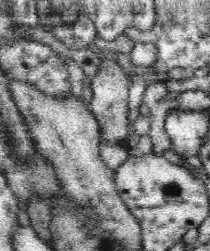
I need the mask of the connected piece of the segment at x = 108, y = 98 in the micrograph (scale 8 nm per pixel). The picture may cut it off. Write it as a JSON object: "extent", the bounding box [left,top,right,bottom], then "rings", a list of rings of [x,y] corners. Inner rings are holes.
{"extent":[89,51,130,147],"rings":[[[102,51],[106,57],[100,58],[100,66],[96,75],[91,80],[93,97],[89,102],[89,110],[96,117],[97,124],[101,128],[101,140],[106,145],[120,144],[125,147],[129,136],[130,106],[128,106],[128,85],[129,75],[124,72],[124,68],[118,64],[114,56],[118,52]]]}

